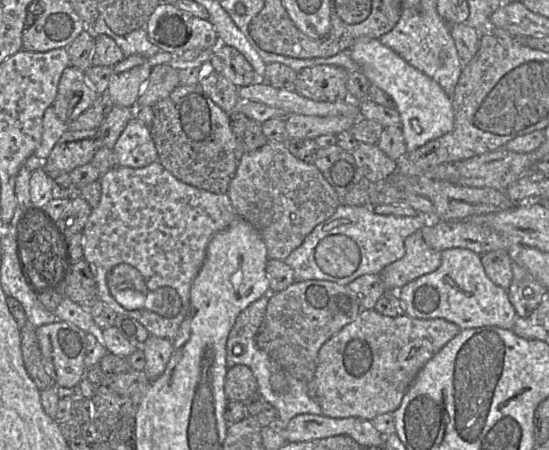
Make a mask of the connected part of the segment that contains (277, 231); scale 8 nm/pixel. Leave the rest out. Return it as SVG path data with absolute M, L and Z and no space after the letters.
M271 140L257 150L244 153L230 182L228 196L238 217L249 222L261 235L269 259L278 260L285 260L318 224L335 212L341 203L341 195L327 182L313 162L296 158L284 141Z

